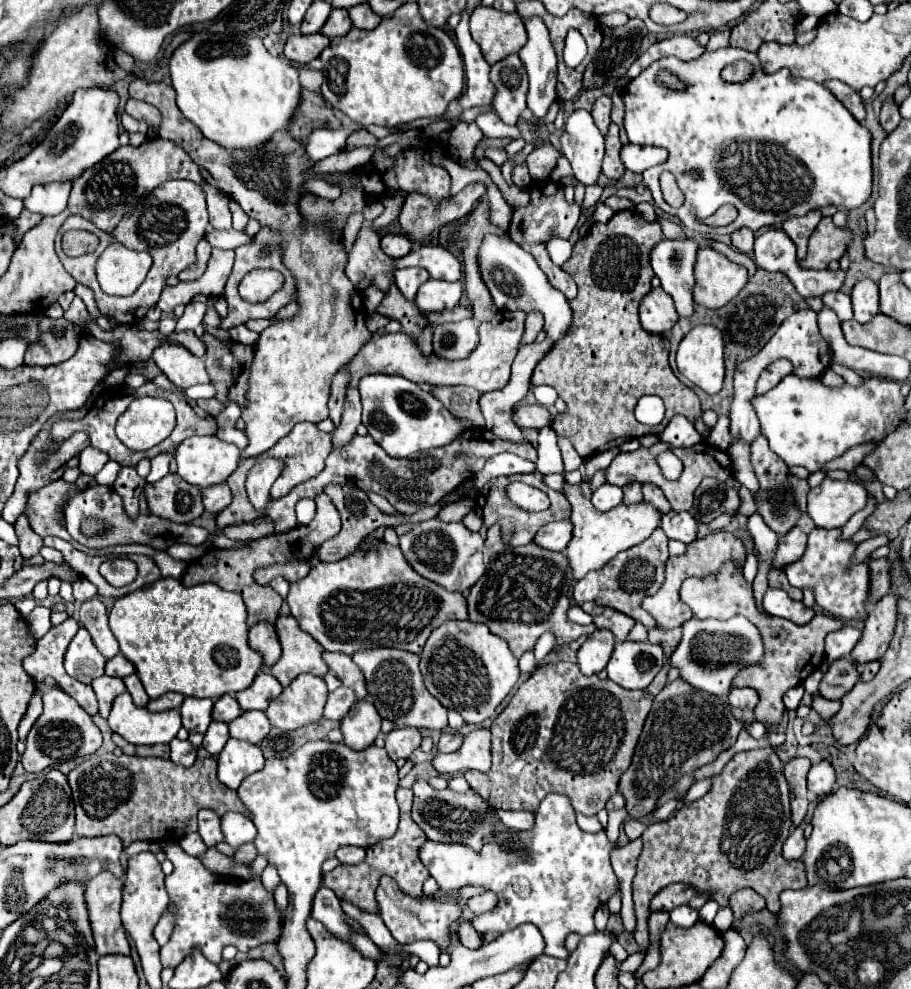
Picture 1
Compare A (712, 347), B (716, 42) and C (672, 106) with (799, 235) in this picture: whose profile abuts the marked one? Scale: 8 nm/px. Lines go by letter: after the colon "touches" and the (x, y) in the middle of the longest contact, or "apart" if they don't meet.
A: apart
B: apart
C: touches (799, 216)

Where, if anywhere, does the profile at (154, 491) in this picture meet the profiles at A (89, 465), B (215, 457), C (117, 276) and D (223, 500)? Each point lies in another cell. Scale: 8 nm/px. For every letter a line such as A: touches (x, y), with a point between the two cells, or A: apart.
A: apart
B: touches (188, 481)
C: apart
D: touches (202, 501)

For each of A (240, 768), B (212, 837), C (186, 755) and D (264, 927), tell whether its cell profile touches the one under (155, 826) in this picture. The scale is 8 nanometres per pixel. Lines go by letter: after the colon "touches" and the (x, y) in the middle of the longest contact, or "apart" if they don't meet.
A: touches (220, 780)
B: touches (208, 809)
C: touches (183, 765)
D: touches (168, 841)

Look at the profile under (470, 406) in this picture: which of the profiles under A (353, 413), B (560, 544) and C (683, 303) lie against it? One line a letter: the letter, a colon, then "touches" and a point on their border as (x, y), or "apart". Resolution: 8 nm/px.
A: touches (459, 384)
B: apart
C: apart

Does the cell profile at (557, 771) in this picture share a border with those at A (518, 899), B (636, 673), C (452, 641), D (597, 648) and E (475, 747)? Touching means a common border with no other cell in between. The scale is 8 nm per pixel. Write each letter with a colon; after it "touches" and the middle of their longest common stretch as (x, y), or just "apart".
A: touches (561, 794)
B: touches (633, 689)
C: touches (510, 694)
D: touches (584, 673)
E: touches (491, 757)

